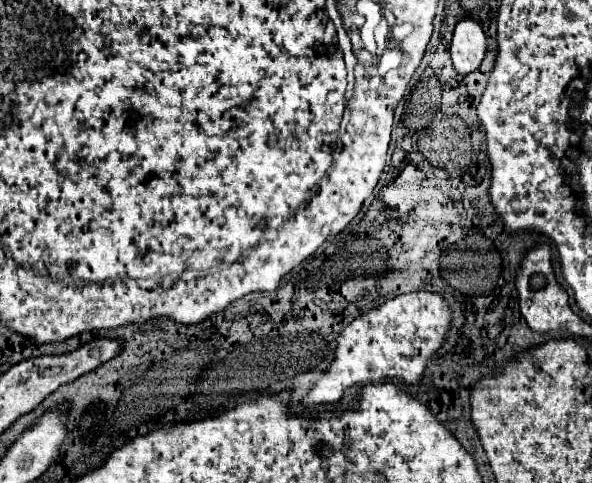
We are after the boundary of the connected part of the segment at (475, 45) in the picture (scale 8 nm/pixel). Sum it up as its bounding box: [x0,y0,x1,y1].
[450,19,486,75]

